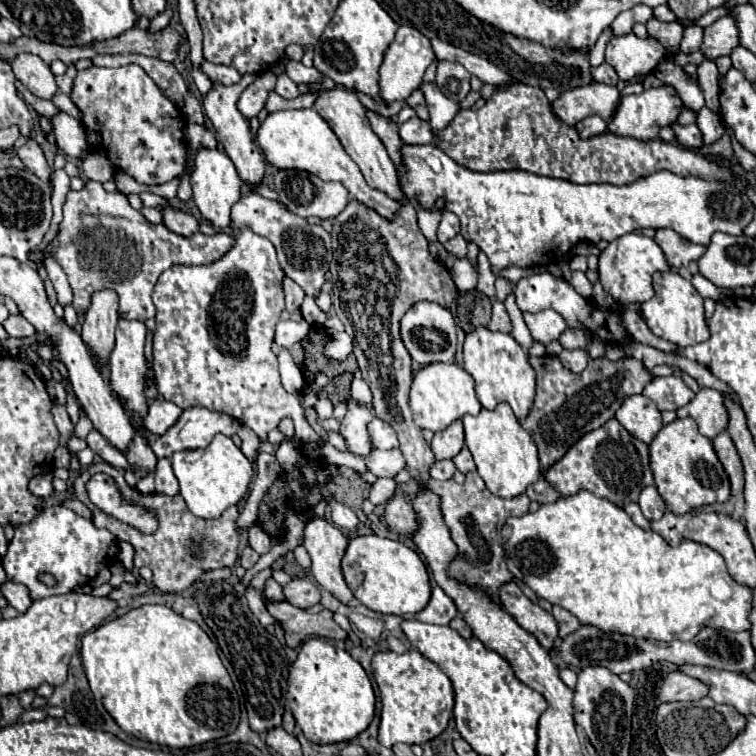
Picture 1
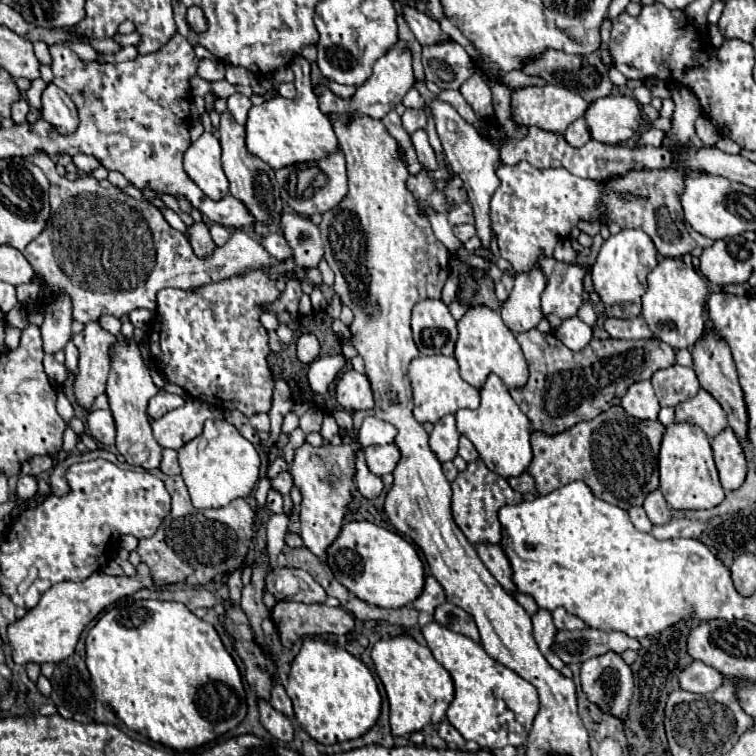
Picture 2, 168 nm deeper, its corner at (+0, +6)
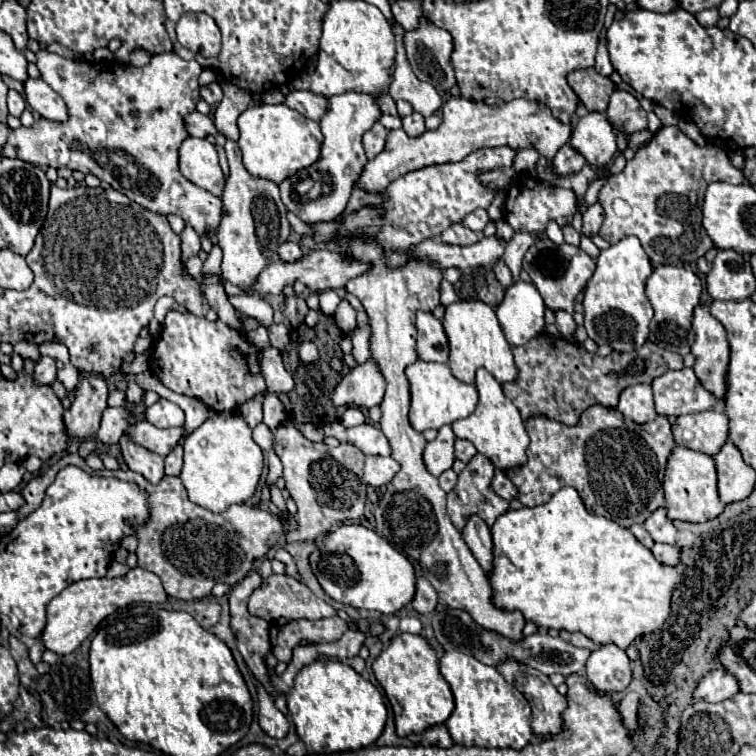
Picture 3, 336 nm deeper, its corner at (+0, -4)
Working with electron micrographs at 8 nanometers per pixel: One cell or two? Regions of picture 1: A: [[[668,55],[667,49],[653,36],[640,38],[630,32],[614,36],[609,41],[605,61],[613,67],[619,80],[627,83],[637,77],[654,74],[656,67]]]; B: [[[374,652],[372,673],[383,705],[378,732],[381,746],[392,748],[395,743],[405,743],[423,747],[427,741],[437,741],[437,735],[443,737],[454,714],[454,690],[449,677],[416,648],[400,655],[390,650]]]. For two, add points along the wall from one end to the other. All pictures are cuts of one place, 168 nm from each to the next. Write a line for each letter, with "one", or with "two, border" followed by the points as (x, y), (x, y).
A: one
B: one

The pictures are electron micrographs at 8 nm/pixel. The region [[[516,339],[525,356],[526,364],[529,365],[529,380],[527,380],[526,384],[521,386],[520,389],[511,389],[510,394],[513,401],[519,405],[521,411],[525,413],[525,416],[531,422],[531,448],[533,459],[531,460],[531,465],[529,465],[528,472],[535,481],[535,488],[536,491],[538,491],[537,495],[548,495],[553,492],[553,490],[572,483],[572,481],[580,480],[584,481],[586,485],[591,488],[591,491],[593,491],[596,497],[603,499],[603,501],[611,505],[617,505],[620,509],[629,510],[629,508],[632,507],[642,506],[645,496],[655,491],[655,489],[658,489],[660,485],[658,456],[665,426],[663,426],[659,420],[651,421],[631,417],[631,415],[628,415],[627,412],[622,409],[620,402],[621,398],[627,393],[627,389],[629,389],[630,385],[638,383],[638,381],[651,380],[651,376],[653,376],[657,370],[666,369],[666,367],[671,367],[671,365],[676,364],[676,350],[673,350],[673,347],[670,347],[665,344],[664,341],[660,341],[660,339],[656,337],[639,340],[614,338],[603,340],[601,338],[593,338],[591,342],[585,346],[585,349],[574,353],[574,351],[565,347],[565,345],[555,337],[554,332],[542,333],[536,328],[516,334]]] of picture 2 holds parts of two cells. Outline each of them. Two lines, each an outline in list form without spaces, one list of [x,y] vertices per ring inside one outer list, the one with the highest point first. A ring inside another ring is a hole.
[[[533,328],[516,334],[516,339],[529,365],[529,380],[520,389],[511,389],[511,398],[531,422],[532,431],[549,436],[595,419],[603,411],[620,404],[630,385],[651,380],[657,370],[676,364],[676,350],[656,337],[639,340],[593,338],[578,353],[565,347],[554,332],[542,333]]]
[[[620,404],[557,435],[532,431],[533,459],[528,472],[535,481],[537,495],[548,495],[580,480],[591,488],[596,497],[620,509],[642,506],[645,496],[660,485],[658,456],[663,432],[665,426],[659,420],[631,417]]]

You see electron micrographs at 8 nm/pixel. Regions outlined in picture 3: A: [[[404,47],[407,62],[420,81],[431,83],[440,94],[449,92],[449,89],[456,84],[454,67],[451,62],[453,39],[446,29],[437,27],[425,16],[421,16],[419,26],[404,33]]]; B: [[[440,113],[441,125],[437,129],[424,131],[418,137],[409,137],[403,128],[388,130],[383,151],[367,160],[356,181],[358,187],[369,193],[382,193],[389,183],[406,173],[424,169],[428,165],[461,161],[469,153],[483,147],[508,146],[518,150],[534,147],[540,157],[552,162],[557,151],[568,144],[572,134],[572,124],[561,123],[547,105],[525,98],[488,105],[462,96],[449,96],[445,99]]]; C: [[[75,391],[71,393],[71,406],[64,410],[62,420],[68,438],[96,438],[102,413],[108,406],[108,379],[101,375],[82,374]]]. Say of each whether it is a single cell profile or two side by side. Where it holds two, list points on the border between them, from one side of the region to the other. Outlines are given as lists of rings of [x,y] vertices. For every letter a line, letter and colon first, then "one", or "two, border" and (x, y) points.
A: one
B: one
C: one

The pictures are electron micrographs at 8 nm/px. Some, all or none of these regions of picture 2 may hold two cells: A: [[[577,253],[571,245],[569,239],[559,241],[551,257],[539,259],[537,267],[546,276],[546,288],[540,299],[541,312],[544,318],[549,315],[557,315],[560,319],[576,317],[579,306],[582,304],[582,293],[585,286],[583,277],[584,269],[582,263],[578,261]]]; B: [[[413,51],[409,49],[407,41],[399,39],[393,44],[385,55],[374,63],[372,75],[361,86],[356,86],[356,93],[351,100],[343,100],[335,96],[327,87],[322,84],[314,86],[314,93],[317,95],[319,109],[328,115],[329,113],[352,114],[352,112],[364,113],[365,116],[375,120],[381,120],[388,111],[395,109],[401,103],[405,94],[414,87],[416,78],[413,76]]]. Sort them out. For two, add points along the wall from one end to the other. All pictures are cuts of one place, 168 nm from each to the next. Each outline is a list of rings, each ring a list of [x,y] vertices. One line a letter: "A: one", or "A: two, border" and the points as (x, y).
A: two, border (551, 256), (566, 264), (579, 262)
B: one

